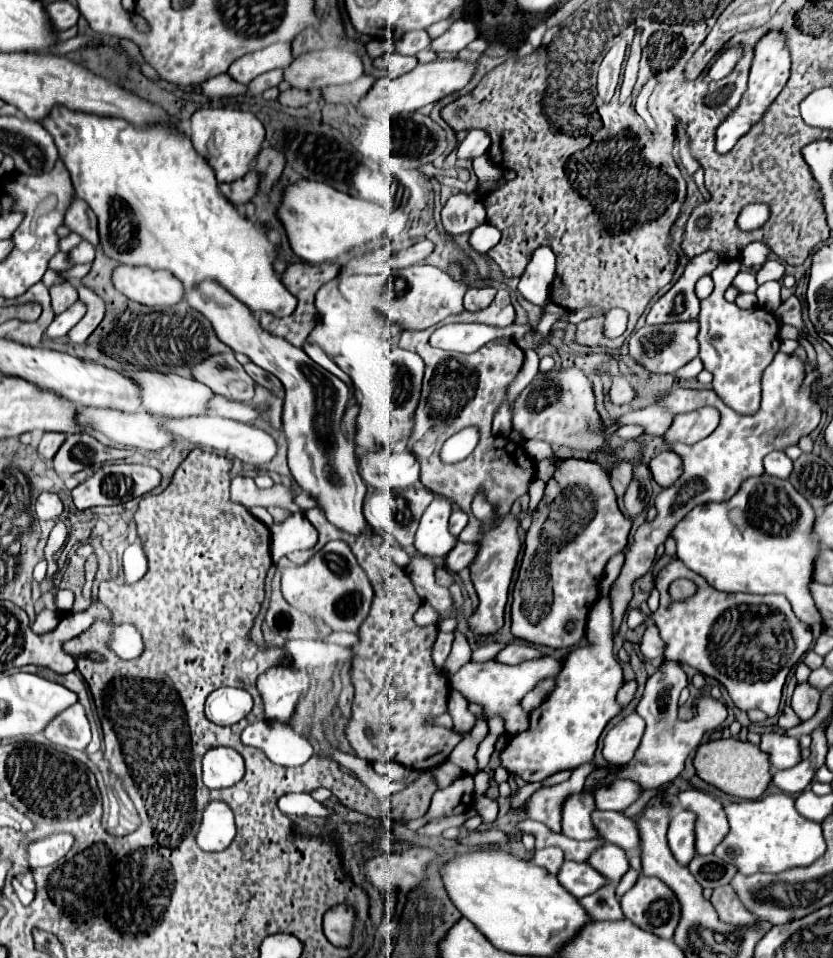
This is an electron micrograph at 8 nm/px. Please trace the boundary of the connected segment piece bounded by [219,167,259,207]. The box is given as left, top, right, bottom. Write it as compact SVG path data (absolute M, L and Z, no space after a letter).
M251 167L251 171L249 171L243 179L233 181L233 183L221 183L221 185L219 185L219 191L221 191L235 207L239 207L239 205L243 205L243 203L249 203L249 201L255 197L257 187L259 187L259 175L257 175L257 173L253 171L253 167Z

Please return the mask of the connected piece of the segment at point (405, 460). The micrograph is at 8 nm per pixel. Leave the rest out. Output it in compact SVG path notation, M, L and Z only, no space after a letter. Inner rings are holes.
M363 453L359 461L361 477L375 489L405 489L419 479L419 463L413 453ZM373 455L381 455L373 459Z

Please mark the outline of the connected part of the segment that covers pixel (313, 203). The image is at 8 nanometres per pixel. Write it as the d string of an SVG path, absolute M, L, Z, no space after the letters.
M299 179L285 187L277 217L283 223L293 253L307 263L335 261L347 249L383 237L389 225L389 211L383 207L309 179Z

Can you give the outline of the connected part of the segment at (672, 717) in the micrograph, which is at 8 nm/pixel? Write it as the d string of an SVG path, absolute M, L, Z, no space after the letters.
M663 659L661 667L647 679L647 687L643 693L643 699L637 705L637 713L645 719L647 729L643 735L643 741L633 757L633 761L619 771L619 775L605 777L601 785L609 785L609 781L615 779L631 779L637 781L641 787L663 787L671 779L675 779L683 771L683 763L689 757L691 751L695 751L701 745L701 739L707 729L717 729L727 719L727 707L710 695L699 699L696 706L696 716L689 721L681 721L677 717L677 699L679 693L689 685L689 679L681 667L681 663Z

